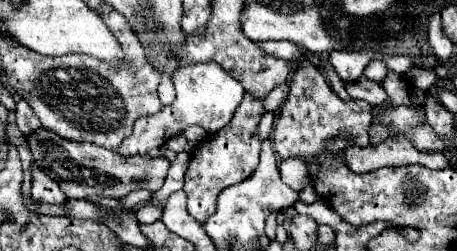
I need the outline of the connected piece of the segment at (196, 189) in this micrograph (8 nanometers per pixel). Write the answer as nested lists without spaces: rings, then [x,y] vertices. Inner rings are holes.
[[[244,93],[242,103],[238,105],[232,121],[214,133],[212,139],[202,141],[190,155],[190,165],[184,179],[184,193],[188,197],[188,213],[204,225],[206,219],[216,209],[216,197],[222,189],[244,181],[250,177],[258,165],[260,155],[260,139],[258,139],[258,123],[264,115],[264,101]]]

